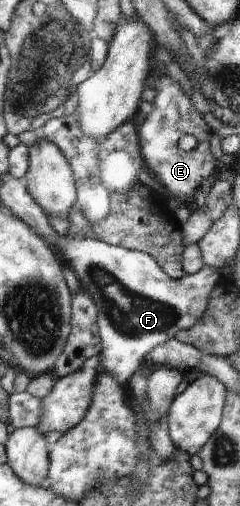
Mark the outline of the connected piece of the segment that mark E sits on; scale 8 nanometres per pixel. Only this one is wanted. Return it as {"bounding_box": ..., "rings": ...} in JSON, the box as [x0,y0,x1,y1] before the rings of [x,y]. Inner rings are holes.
{"bounding_box":[138,75,217,199],"rings":[[[169,75],[160,76],[155,87],[157,95],[152,102],[153,110],[138,130],[145,169],[173,196],[191,199],[201,181],[215,171],[217,159],[209,148],[213,131],[207,126],[204,116],[191,104],[190,98],[182,92],[179,84]],[[189,134],[197,139],[197,147],[185,151],[176,145],[176,141]]]}

